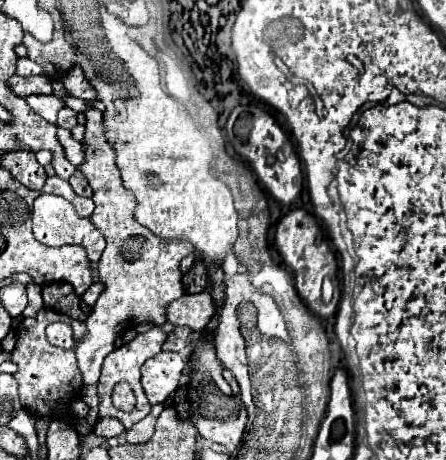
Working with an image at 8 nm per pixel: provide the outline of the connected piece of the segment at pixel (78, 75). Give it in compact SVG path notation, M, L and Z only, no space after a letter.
M77 65L65 75L63 83L65 83L65 89L67 89L73 97L81 97L81 99L89 99L89 101L97 97L95 89L91 87L91 83L85 79L85 73L83 73Z

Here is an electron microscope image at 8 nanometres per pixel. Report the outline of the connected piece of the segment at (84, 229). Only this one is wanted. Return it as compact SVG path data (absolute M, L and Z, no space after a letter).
M41 193L35 199L35 205L33 205L33 233L35 233L37 241L41 241L43 245L49 245L49 247L61 247L61 245L73 245L73 243L83 245L93 263L99 261L99 257L105 249L105 237L93 225L93 221L89 217L79 217L75 207L67 199L57 197L57 195Z

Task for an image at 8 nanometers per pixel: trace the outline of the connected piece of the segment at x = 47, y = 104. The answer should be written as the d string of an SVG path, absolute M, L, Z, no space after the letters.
M31 95L27 103L29 107L33 107L33 111L37 111L49 123L57 123L57 113L65 107L65 103L55 95Z

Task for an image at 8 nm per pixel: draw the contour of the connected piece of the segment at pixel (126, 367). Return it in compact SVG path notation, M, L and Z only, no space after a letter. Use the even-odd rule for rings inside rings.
M153 327L153 329L145 331L145 333L139 333L133 341L129 341L129 343L125 343L125 345L117 347L113 353L107 355L107 359L105 359L105 363L103 363L103 371L101 371L99 383L97 383L97 395L99 395L99 399L101 399L101 403L99 403L99 417L115 417L115 419L119 419L119 421L129 429L129 427L133 427L137 421L141 421L143 417L149 415L151 403L147 401L147 397L145 397L145 393L143 393L141 381L139 381L139 369L141 369L141 365L143 365L147 359L155 357L155 355L161 351L161 345L165 343L167 337L169 337L167 331L163 331L161 327ZM119 381L127 381L127 383L133 387L135 395L137 395L137 405L135 405L135 409L129 411L129 413L117 409L117 407L111 403L111 391L113 391L113 387L115 387Z

